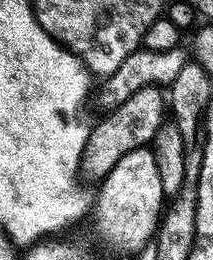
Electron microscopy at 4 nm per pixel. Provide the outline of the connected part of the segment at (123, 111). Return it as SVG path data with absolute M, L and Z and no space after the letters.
M150 87L139 90L132 94L119 106L108 109L105 116L96 125L95 123L89 129L89 137L83 146L81 155L81 165L79 167L79 176L83 181L94 180L100 182L104 180L111 170L115 170L115 162L127 154L131 154L136 148L143 148L152 145L154 134L163 126L164 118L167 116L167 100L160 87Z

